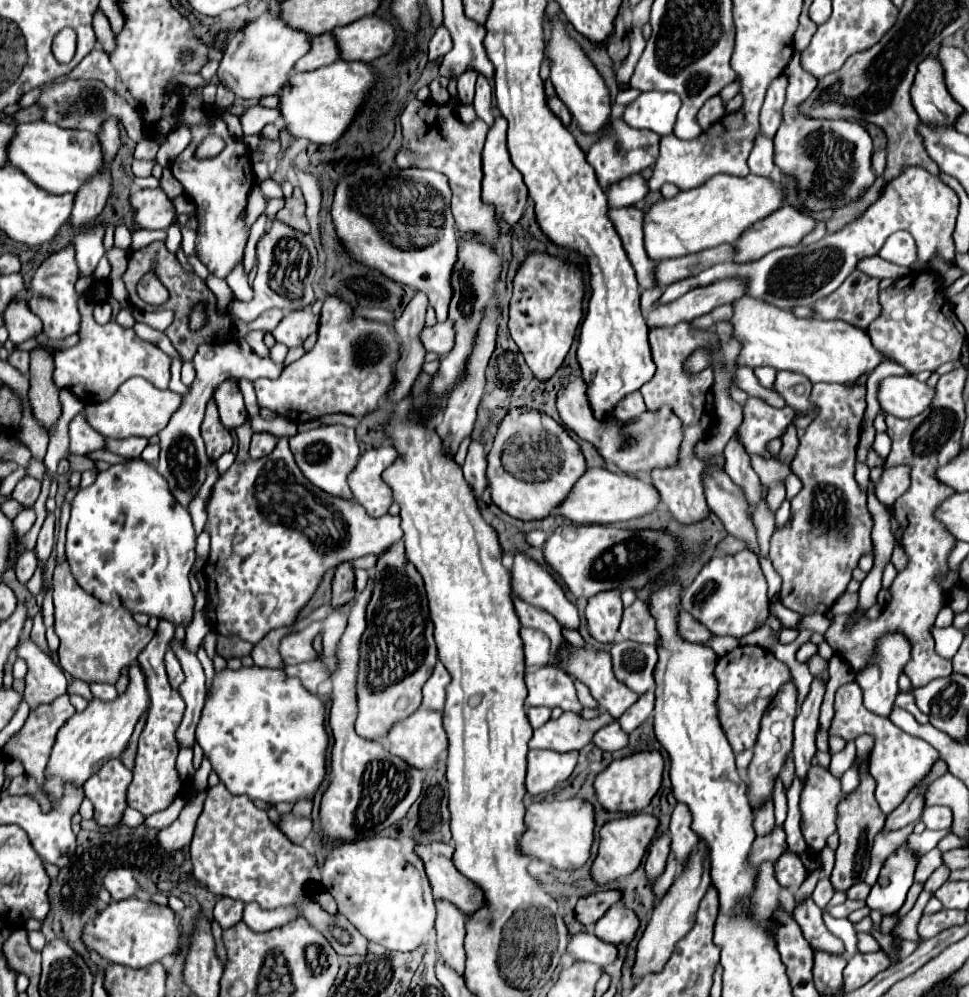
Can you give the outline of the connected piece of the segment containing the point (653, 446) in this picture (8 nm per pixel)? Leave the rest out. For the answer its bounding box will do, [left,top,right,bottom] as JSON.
[558,375,682,475]

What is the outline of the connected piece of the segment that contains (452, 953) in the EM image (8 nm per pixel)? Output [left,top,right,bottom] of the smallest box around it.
[436,899,466,973]

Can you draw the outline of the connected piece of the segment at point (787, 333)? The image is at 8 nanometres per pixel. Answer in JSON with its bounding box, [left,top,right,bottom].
[732,297,888,383]

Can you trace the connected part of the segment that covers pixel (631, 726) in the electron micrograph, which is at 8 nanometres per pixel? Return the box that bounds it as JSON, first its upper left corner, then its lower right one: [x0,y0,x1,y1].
[618,691,654,733]

